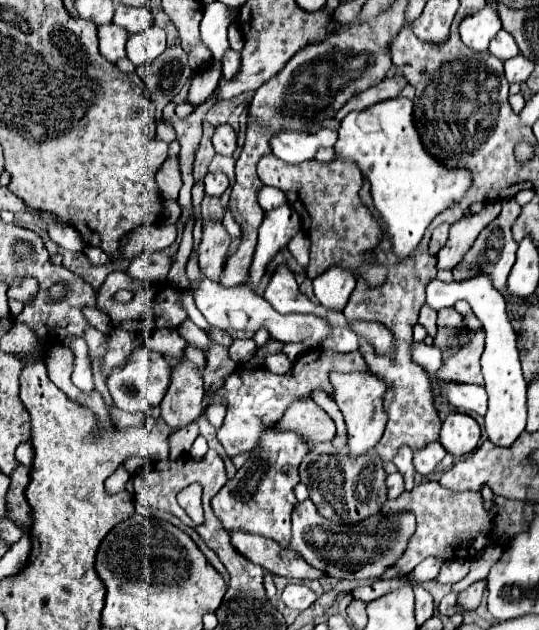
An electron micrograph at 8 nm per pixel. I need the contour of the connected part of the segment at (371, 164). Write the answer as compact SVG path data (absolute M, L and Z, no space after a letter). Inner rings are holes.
M393 97L363 111L351 111L341 121L335 153L341 159L353 161L363 177L371 181L373 205L387 225L393 255L401 261L421 243L421 237L435 215L451 207L455 201L461 201L473 185L471 169L449 169L425 149L415 127L413 101L407 97Z

